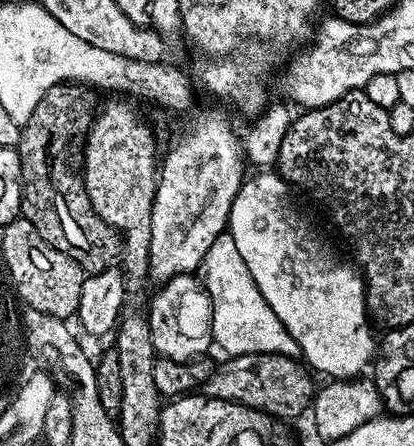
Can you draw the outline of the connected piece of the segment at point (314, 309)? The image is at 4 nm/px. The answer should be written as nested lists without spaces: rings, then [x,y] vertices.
[[[256,174],[256,178],[248,177],[237,192],[227,221],[249,276],[253,276],[261,296],[265,296],[265,304],[277,312],[277,320],[297,340],[302,361],[312,371],[320,370],[331,380],[366,375],[376,357],[377,342],[371,339],[373,322],[367,313],[362,273],[354,265],[346,266],[311,227],[310,220],[291,199],[292,187],[280,174]]]

